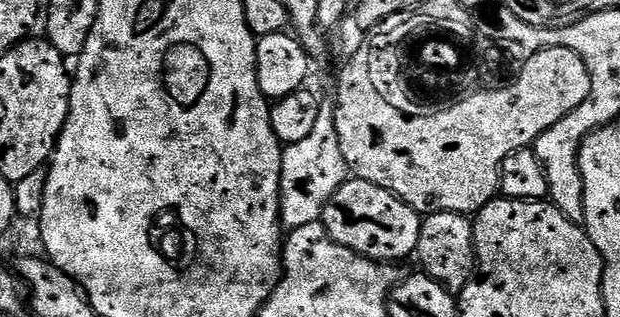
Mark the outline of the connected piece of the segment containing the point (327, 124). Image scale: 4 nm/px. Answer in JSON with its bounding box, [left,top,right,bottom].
[280,76,349,231]

